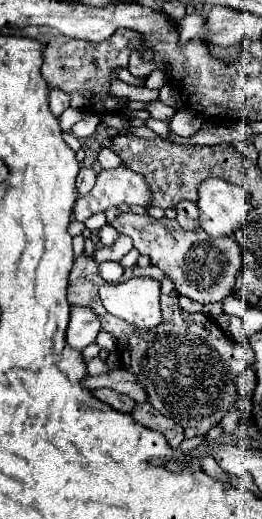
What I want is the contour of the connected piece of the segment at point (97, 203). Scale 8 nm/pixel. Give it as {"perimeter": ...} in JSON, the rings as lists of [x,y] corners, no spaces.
{"perimeter":[[[125,166],[103,170],[97,176],[93,190],[75,202],[73,218],[77,222],[85,222],[91,214],[105,212],[109,206],[143,206],[145,210],[151,208],[151,188],[147,186],[147,180]]]}

